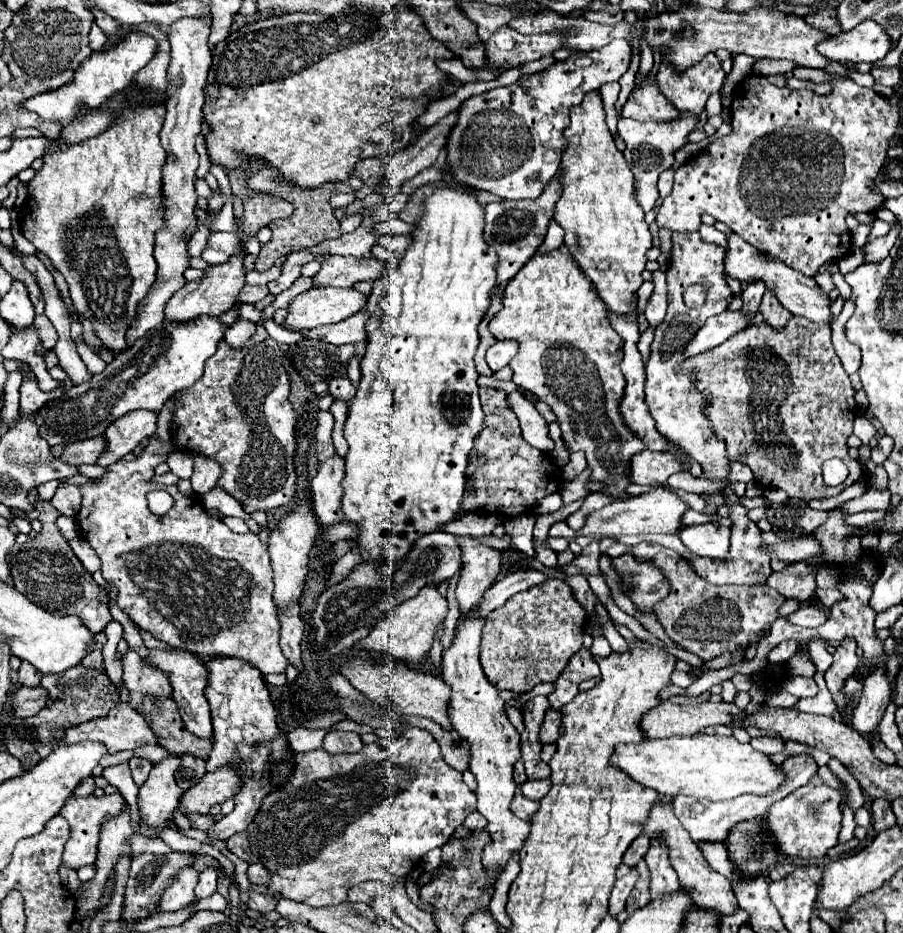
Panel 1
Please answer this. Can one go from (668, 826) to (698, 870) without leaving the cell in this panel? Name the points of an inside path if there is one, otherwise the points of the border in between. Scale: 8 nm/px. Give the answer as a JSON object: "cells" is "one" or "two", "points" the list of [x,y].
{"cells":"one","points":[[680,845]]}

